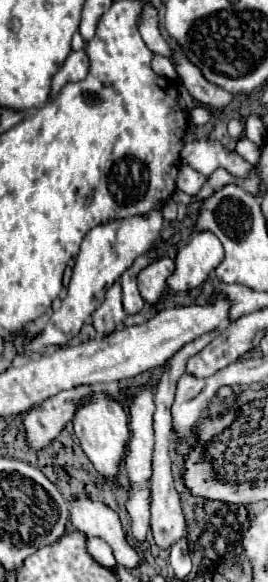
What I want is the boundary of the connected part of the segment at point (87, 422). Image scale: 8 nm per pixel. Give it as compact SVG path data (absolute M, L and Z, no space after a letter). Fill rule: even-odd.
M94 390L76 408L72 424L74 424L74 432L76 432L78 440L80 440L80 446L86 452L86 456L90 458L90 462L94 464L94 468L104 478L110 478L110 480L116 478L118 470L120 470L120 462L122 462L124 452L126 452L128 438L130 438L128 416L124 412L124 406L118 400L114 400L108 392Z

